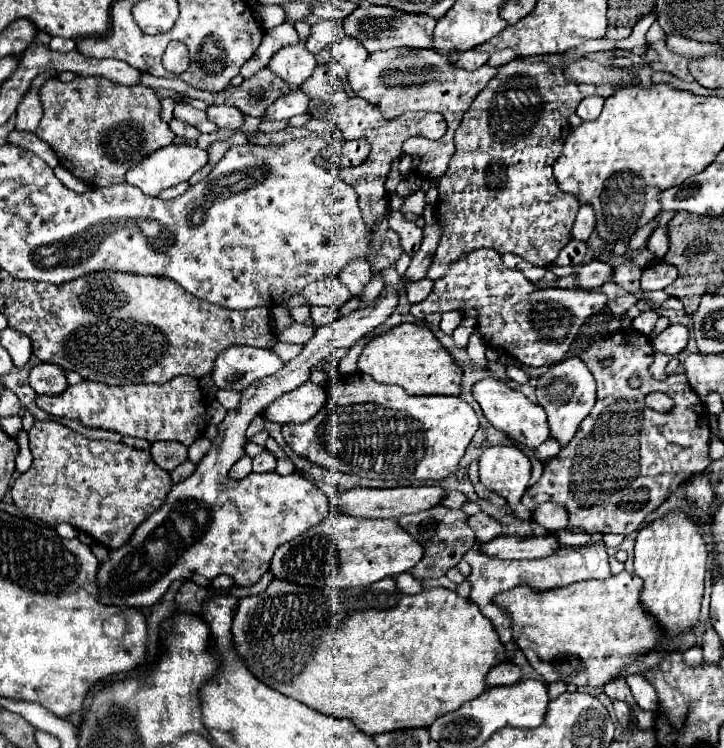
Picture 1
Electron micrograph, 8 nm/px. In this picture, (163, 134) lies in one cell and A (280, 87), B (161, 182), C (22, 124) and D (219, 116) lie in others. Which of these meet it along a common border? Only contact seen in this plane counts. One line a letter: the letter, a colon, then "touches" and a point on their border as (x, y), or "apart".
A: touches (146, 86)
B: touches (143, 158)
C: touches (40, 101)
D: apart

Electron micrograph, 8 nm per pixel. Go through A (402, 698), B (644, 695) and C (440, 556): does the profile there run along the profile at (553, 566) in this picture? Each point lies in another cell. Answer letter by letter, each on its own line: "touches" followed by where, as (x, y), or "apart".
A: touches (492, 624)
B: apart
C: touches (468, 549)

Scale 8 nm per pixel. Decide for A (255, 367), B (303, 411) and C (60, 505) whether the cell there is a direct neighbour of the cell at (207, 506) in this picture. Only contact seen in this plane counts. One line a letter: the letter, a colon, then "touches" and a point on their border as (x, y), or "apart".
A: touches (264, 378)
B: touches (284, 393)
C: touches (144, 521)

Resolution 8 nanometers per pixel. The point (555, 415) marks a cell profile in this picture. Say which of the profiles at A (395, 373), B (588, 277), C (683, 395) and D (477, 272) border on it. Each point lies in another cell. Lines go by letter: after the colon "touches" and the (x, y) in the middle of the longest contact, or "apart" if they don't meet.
A: apart
B: apart
C: touches (593, 404)
D: touches (556, 363)

